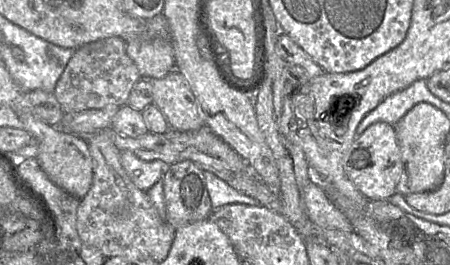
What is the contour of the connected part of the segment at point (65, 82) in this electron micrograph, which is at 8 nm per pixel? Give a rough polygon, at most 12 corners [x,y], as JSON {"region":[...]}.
{"region":[[126,42],[75,50],[54,96],[65,114],[127,103],[141,78]]}

